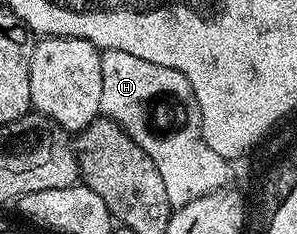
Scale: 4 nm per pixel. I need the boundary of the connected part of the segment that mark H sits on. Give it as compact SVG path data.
M105 50L100 55L102 60L102 104L103 117L117 122L135 142L138 140L138 124L142 124L142 112L146 114L150 96L156 90L174 90L186 92L190 89L190 80L174 68L162 68L162 64L150 64L150 60L138 60L130 52Z

